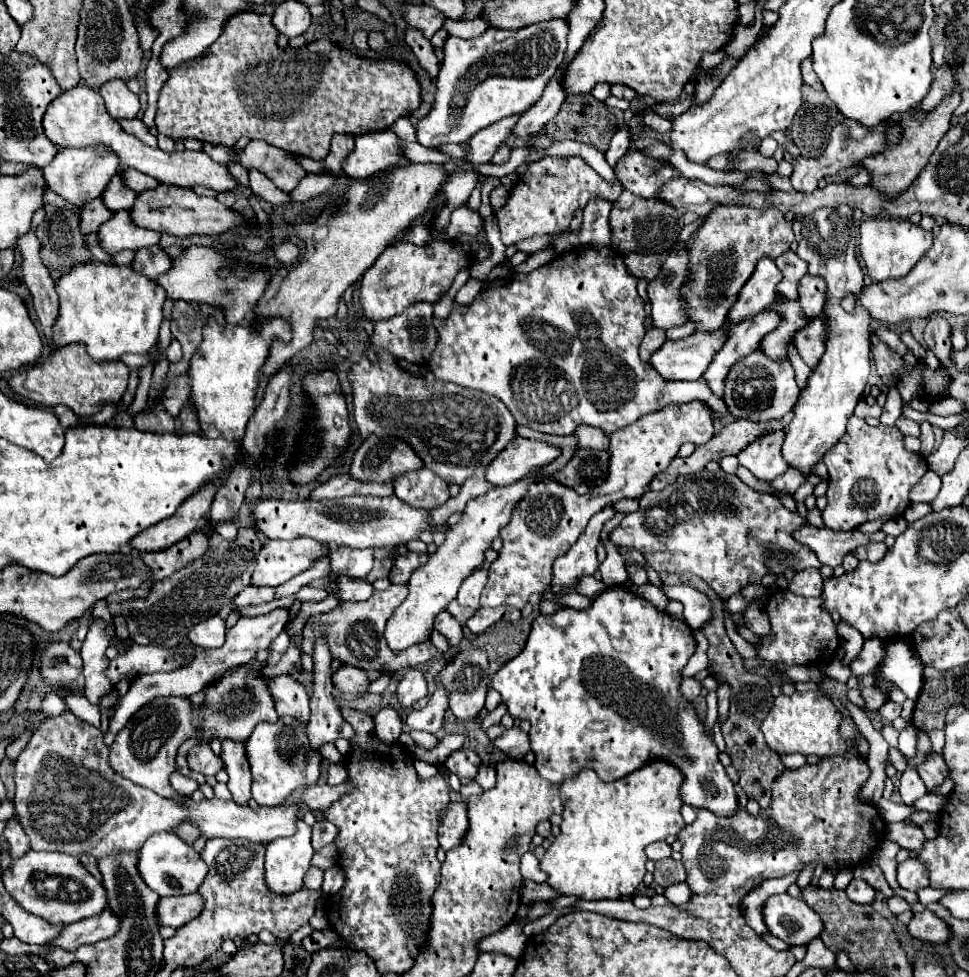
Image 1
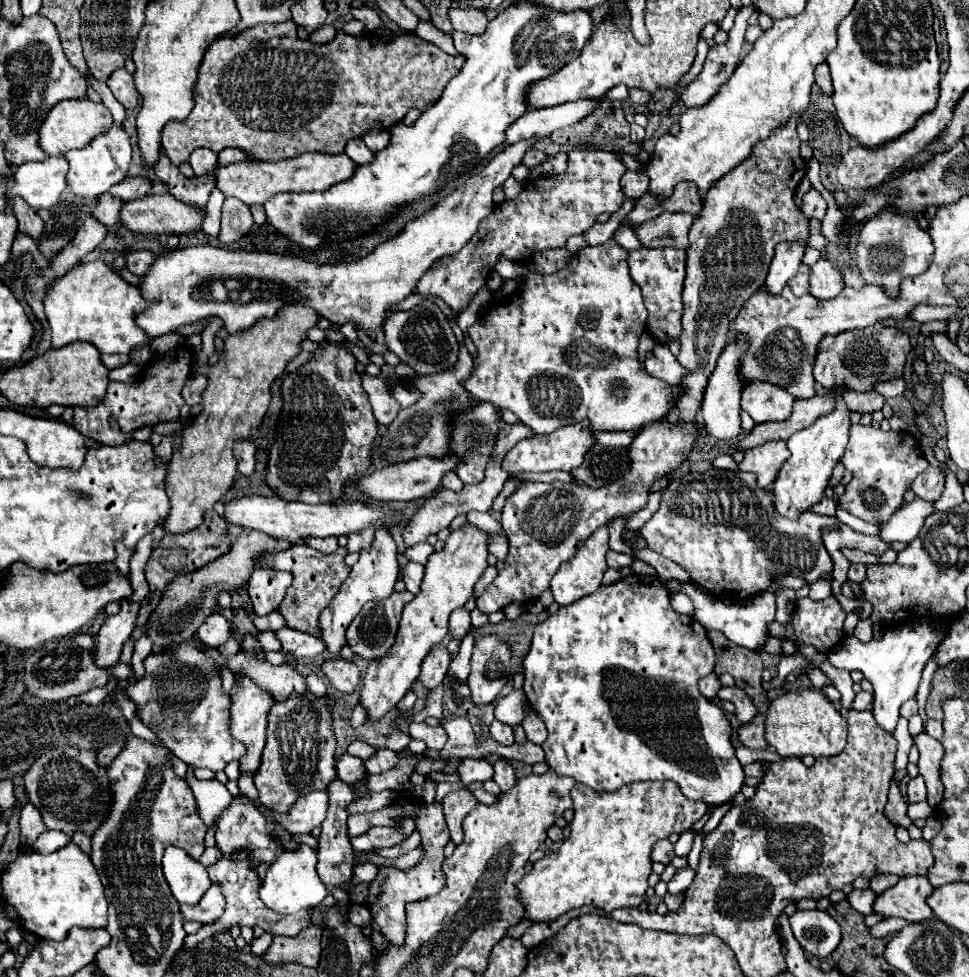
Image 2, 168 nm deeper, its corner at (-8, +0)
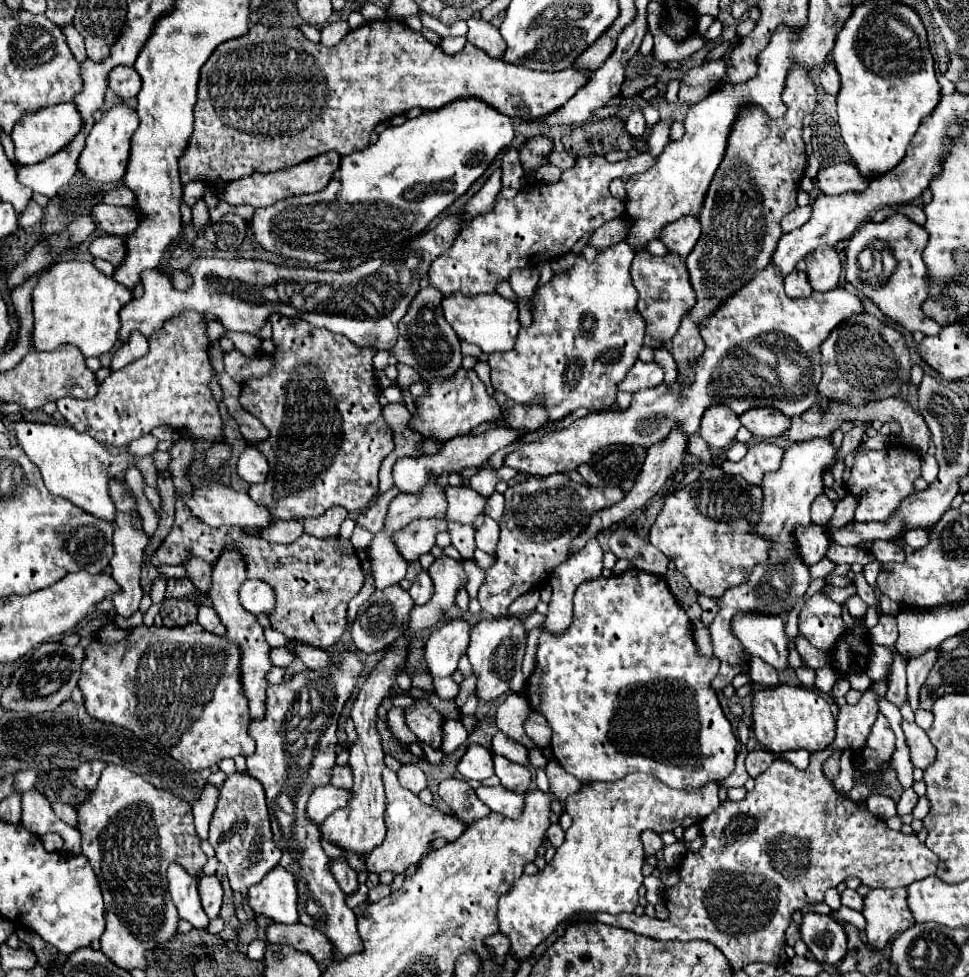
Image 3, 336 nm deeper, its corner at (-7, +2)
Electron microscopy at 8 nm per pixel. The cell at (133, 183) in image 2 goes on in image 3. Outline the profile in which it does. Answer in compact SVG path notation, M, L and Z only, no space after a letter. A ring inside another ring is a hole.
M124 185L113 189L113 191L107 191L105 197L103 197L103 203L108 205L121 205L121 207L131 207L133 203L136 203L135 194Z

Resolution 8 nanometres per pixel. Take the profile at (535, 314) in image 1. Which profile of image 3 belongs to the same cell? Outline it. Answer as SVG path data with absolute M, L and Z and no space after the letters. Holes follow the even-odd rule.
M625 241L601 249L593 263L587 263L581 255L575 265L561 275L553 275L553 279L537 289L533 299L533 325L521 327L517 335L517 343L511 351L491 353L491 383L495 391L505 393L515 403L529 403L537 395L545 395L545 407L549 411L549 421L559 421L561 417L573 413L575 409L595 409L609 411L615 405L617 383L623 381L627 371L639 359L639 351L643 347L645 321L637 311L637 289L631 285L629 267L635 253L629 249Z

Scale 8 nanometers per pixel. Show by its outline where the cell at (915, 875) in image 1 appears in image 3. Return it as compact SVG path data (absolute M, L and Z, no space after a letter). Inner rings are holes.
M871 889L863 901L867 943L883 951L893 937L915 925L907 907L907 889Z

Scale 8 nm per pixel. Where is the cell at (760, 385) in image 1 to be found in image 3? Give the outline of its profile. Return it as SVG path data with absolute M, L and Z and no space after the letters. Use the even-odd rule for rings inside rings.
M749 409L747 413L741 415L741 425L747 427L755 437L773 439L783 437L791 421L777 409Z

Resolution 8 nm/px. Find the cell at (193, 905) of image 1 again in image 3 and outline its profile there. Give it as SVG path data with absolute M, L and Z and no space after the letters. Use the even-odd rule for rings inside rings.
M203 875L199 879L199 895L203 909L209 919L215 919L221 909L221 897L223 897L223 887L221 881L215 875Z

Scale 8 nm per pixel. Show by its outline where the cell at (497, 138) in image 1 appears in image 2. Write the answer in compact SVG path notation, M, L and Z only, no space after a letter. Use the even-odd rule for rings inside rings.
M572 101L572 103L562 103L554 107L542 107L542 109L528 109L526 115L516 119L512 127L506 131L506 141L508 143L518 143L528 137L548 137L552 131L562 129L566 125L574 125L582 117L590 115L598 101Z

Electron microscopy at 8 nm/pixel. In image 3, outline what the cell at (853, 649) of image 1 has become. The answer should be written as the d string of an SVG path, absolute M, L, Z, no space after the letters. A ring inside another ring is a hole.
M875 541L871 547L871 553L879 563L893 563L893 561L905 561L905 551L889 541Z

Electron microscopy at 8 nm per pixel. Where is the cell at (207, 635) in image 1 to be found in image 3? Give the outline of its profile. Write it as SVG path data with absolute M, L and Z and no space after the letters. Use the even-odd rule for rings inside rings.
M199 607L199 617L197 617L197 623L209 631L209 633L215 633L215 635L225 635L225 625L221 623L219 615L215 613L215 609L209 609L209 607Z

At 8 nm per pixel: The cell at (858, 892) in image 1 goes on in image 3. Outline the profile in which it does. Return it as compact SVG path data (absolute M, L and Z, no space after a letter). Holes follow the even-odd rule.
M845 889L841 893L841 903L851 907L851 909L857 909L857 911L863 909L863 897L857 891L853 891L853 889Z

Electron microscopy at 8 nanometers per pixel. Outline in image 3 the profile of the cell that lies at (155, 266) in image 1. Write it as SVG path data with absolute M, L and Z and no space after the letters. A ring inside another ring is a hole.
M99 235L91 241L89 245L89 253L93 257L99 257L99 259L105 259L109 261L111 265L119 265L125 257L125 243L123 243L123 237L115 237L115 235Z

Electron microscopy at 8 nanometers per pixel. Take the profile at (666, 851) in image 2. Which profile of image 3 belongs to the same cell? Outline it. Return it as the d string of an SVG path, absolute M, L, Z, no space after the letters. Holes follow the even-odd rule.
M643 831L643 833L641 833L641 841L643 841L643 849L645 849L645 855L647 855L647 857L651 857L651 855L655 855L659 849L663 849L661 837L659 837L657 833L653 833L653 831Z

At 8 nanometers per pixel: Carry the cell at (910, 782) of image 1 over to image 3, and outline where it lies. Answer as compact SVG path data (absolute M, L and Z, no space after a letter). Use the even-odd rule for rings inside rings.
M905 789L903 791L903 795L901 795L901 799L897 801L897 815L907 815L907 813L911 813L913 811L913 807L917 805L917 801L919 801L919 797L917 797L917 793L913 791L913 789Z

